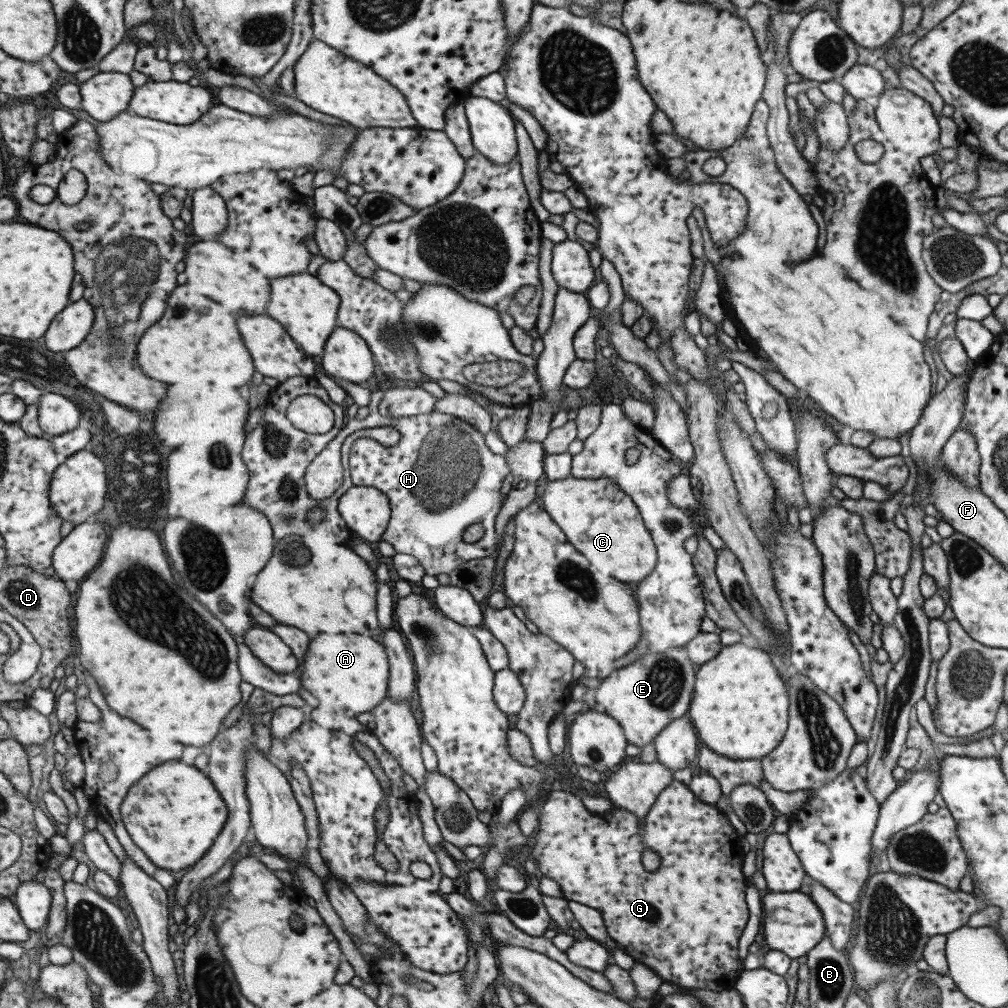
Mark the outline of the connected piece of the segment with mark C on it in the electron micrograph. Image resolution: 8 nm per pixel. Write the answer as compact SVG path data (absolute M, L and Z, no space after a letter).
M567 476L563 480L547 481L539 493L543 511L589 564L601 564L609 568L609 572L615 572L615 580L631 582L634 586L653 572L656 564L654 542L635 504L613 480Z

